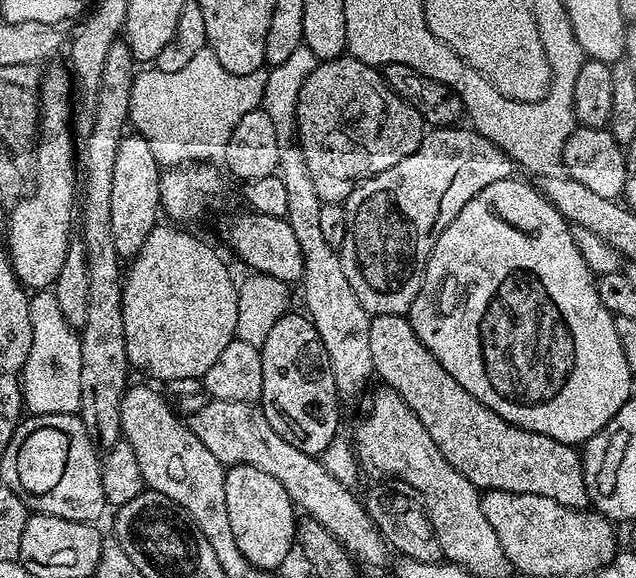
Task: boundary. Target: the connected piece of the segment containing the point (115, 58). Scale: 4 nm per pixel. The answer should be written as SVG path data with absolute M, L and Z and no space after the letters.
M117 39L110 47L110 53L103 64L101 86L98 87L92 131L88 135L88 151L86 153L86 177L88 182L82 185L82 240L88 270L90 271L90 304L86 315L86 323L79 330L80 346L82 347L82 391L80 392L80 412L78 416L86 427L86 435L90 435L97 450L107 451L122 440L120 432L120 408L124 393L130 384L130 366L126 355L126 327L122 319L122 299L124 287L122 284L122 259L114 247L114 231L110 229L110 199L114 188L114 159L118 159L120 141L126 136L129 128L128 112L130 111L130 91L134 76L132 52L127 41Z

